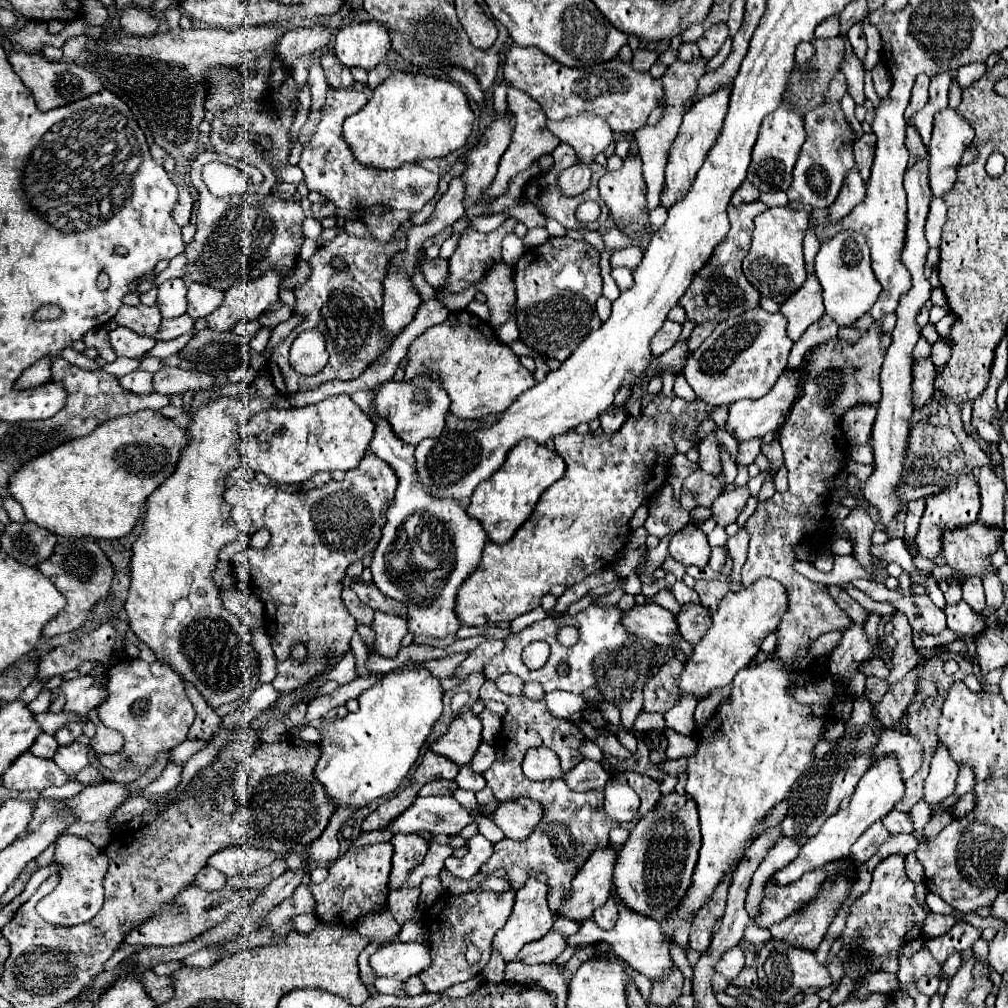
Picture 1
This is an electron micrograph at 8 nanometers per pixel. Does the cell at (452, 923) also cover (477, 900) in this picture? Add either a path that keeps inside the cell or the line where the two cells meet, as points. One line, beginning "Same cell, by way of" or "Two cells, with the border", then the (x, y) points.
Same cell, by way of (462, 910)

